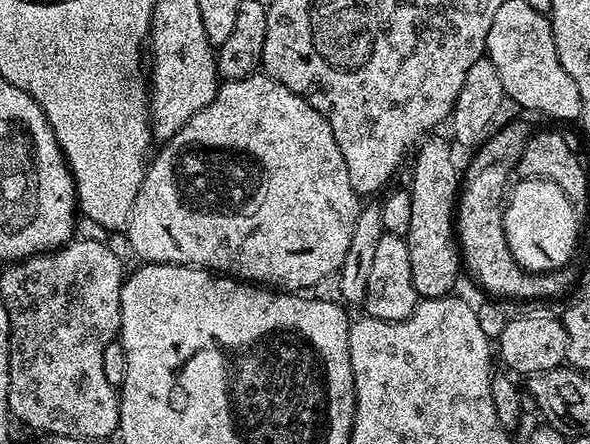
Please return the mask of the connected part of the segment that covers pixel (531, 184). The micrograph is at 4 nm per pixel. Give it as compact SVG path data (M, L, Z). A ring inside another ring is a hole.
M528 177L517 183L505 198L502 215L512 255L531 273L552 273L567 268L574 253L574 202L551 181Z

